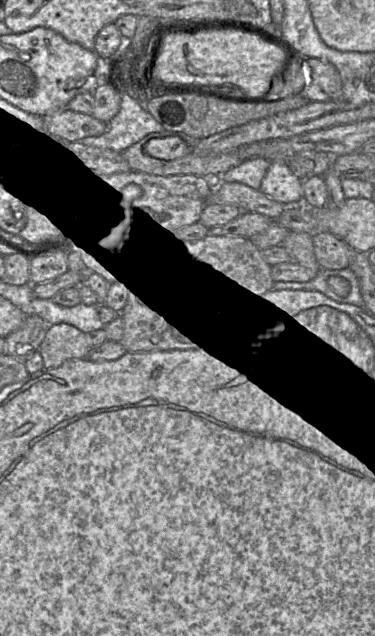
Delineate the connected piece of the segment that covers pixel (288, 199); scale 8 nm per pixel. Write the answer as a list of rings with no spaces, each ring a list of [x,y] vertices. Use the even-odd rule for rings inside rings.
[[[270,162],[259,191],[283,207],[292,206],[302,197],[302,182],[285,164]]]

